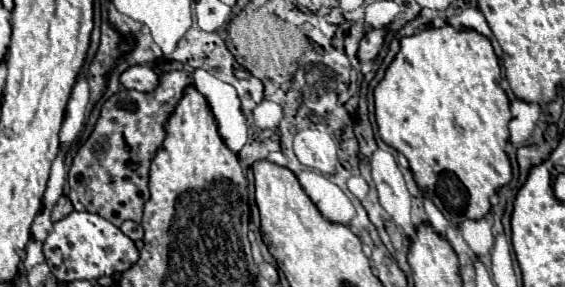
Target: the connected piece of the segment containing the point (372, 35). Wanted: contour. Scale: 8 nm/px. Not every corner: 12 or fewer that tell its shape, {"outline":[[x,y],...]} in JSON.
{"outline":[[387,28],[369,30],[359,46],[361,62],[373,60]]}

